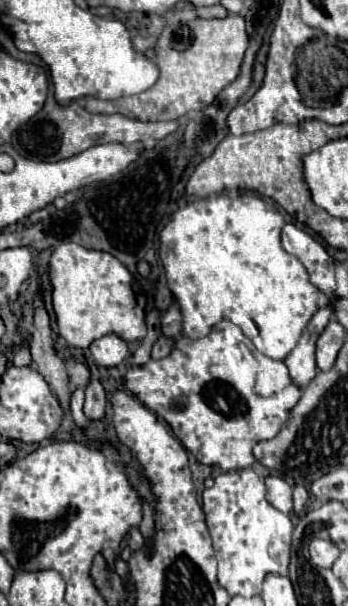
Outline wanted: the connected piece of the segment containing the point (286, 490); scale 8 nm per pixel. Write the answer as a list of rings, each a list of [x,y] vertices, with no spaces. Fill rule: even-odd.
[[[274,475],[266,477],[266,499],[282,513],[292,511],[292,487],[282,477],[274,477]]]

